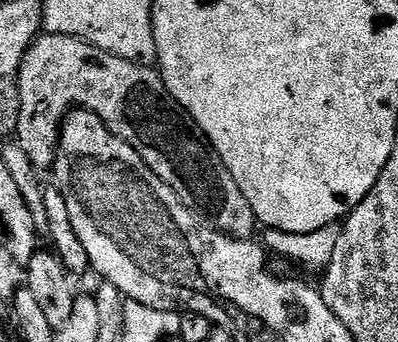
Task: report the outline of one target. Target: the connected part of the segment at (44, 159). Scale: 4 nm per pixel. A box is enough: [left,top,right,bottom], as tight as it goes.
[16,32,256,241]

